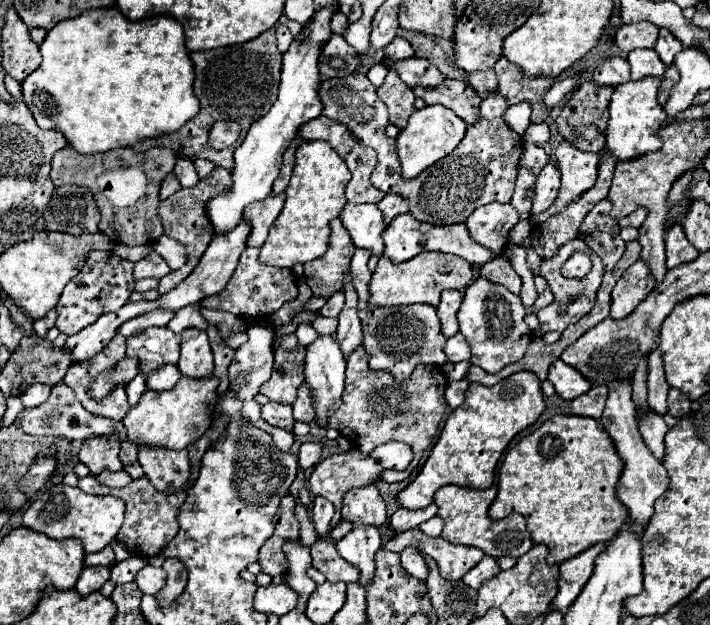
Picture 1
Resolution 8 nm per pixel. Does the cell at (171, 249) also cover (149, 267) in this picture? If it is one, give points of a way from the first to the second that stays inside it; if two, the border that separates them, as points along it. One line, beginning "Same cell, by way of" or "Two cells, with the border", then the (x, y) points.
Two cells, with the border (152, 250), (156, 251), (160, 256), (162, 256), (162, 258), (168, 263), (168, 266), (171, 268), (171, 271)

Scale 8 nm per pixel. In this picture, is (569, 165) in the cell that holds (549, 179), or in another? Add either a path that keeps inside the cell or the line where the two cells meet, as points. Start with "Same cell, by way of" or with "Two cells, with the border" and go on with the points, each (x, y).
Two cells, with the border (531, 215), (545, 212), (558, 197), (561, 186), (561, 172), (559, 171), (558, 163), (554, 159)

